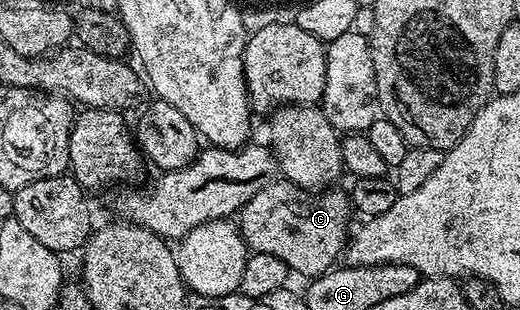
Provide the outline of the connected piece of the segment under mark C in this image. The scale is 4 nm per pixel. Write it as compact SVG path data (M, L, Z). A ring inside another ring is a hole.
M286 179L270 181L239 210L239 234L251 253L277 255L292 274L300 273L303 279L320 277L342 258L349 240L347 220L353 217L353 206L348 194L337 190L312 191Z

